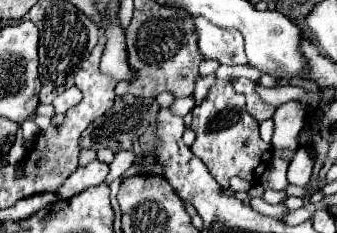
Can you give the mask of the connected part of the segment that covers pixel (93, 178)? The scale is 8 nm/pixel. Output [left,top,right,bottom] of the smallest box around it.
[57,159,109,199]

